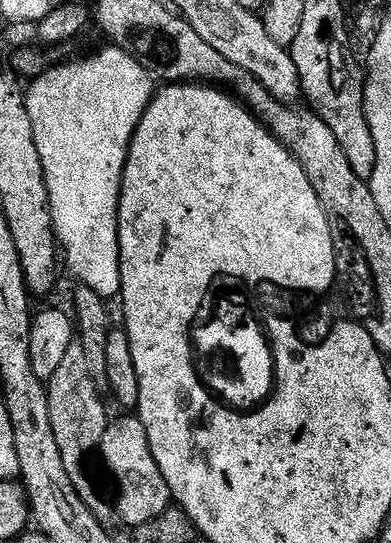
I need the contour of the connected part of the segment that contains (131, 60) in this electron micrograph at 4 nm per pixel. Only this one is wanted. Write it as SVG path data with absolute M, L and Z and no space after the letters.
M119 48L109 49L109 54L92 54L89 58L80 58L77 62L64 62L61 66L45 69L39 78L31 79L26 90L26 101L30 112L30 124L34 128L34 144L38 144L38 156L42 160L42 168L46 176L46 188L48 199L52 209L52 229L56 232L56 240L59 249L62 251L62 262L68 265L68 270L77 279L77 283L94 288L98 296L105 300L115 299L120 293L120 241L118 240L118 208L120 207L120 189L122 188L122 176L128 159L128 149L132 143L134 132L146 112L146 108L152 102L154 85L152 78L148 75L149 67L141 62L135 54L128 54Z

